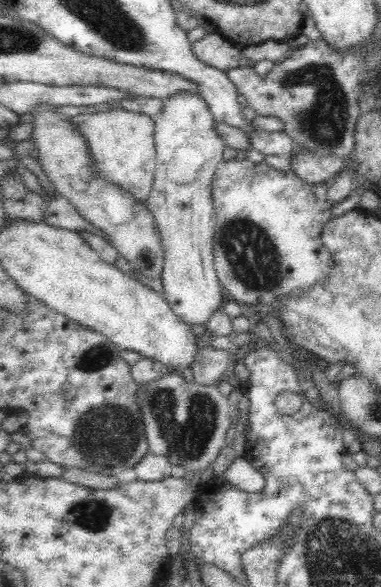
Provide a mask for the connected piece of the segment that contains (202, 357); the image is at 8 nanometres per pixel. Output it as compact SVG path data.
M212 346L197 350L193 358L190 363L193 380L202 385L217 384L230 364L229 352Z

